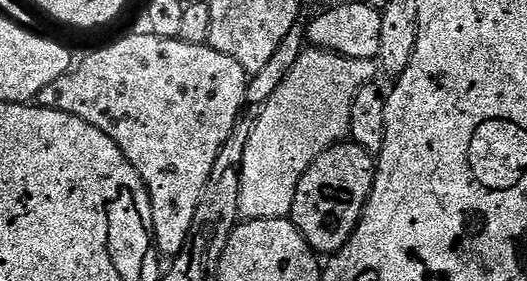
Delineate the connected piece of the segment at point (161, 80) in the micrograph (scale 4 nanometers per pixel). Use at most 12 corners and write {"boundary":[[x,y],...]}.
{"boundary":[[129,34],[36,96],[137,169],[187,244],[245,105],[208,44]]}

